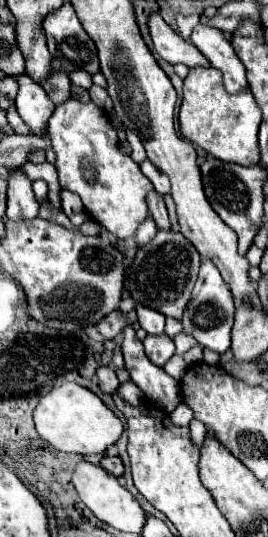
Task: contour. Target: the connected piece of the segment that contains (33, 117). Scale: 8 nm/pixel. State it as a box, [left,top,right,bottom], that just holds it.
[16,75,54,135]

